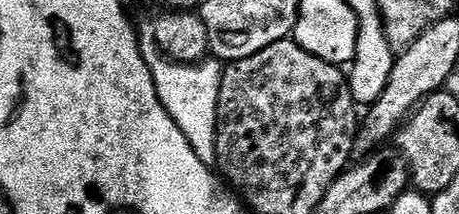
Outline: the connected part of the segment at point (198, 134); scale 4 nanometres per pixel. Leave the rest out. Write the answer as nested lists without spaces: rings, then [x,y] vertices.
[[[144,41],[140,45],[140,56],[152,71],[154,85],[158,89],[158,97],[170,113],[174,125],[182,129],[186,141],[190,141],[190,149],[208,167],[216,167],[216,122],[218,121],[218,93],[220,82],[224,76],[221,60],[209,57],[202,63],[174,63],[160,54],[155,42]]]

